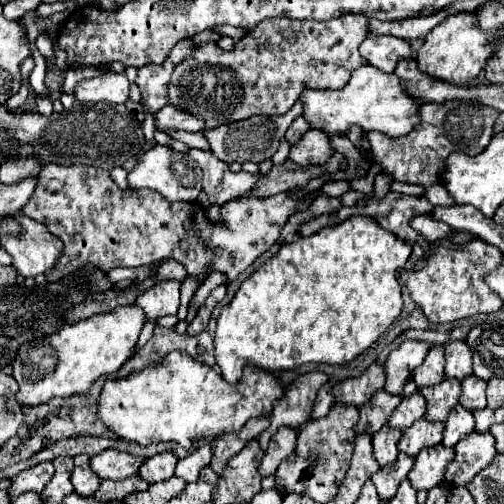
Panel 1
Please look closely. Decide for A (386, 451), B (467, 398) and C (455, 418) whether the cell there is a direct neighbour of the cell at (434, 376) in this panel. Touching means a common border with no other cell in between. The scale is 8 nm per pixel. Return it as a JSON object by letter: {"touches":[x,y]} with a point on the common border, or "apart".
{"A":"apart","B":"apart","C":"apart"}

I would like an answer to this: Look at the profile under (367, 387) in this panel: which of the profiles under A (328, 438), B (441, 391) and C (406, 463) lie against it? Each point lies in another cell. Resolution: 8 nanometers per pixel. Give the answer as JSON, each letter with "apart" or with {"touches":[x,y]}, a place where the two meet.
{"A":{"touches":[347,404]},"B":"apart","C":"apart"}

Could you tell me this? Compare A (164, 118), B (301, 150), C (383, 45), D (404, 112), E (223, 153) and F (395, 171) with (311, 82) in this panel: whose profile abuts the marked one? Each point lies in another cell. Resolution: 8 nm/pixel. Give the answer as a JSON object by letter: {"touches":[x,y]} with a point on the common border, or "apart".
{"A":{"touches":[189,114]},"B":"apart","C":{"touches":[359,51]},"D":{"touches":[332,88]},"E":{"touches":[252,116]},"F":"apart"}

